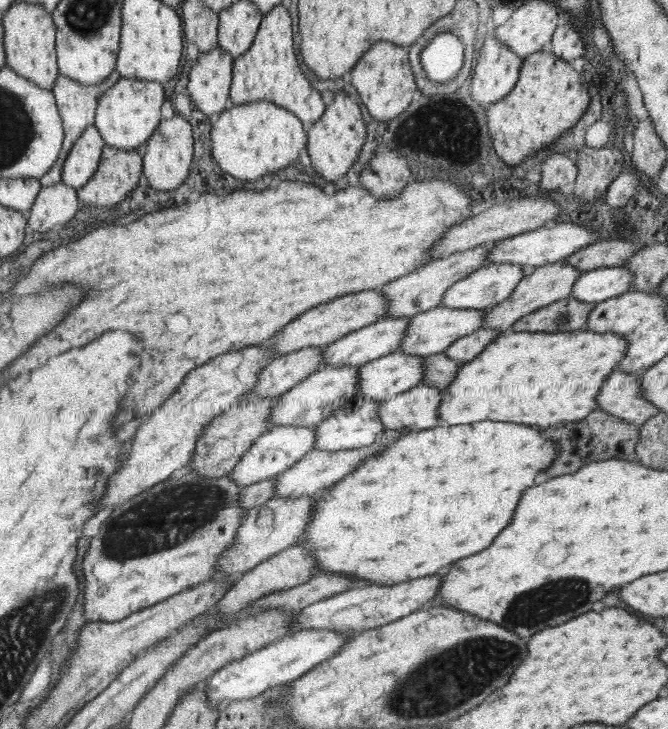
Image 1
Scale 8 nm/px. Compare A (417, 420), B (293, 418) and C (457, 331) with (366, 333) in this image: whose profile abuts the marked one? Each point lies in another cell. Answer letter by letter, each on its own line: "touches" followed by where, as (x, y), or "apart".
A: apart
B: touches (340, 365)
C: touches (403, 333)

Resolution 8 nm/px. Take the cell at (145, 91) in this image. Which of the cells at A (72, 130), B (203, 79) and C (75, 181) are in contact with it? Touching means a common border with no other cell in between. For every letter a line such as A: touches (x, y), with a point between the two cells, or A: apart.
A: touches (100, 97)
B: apart
C: touches (99, 133)

